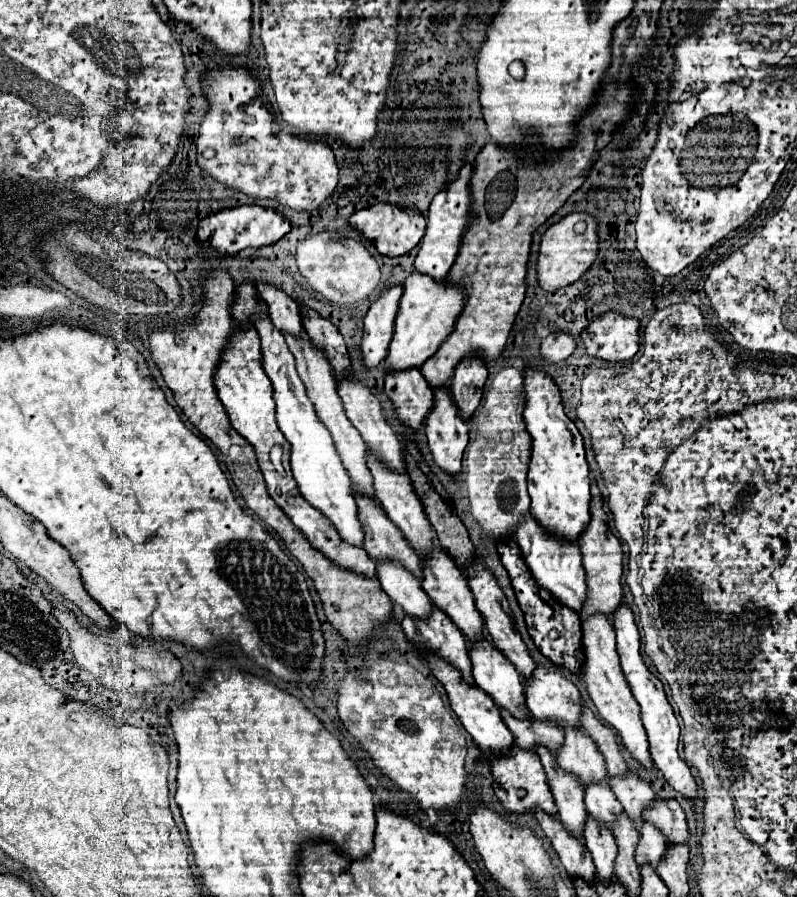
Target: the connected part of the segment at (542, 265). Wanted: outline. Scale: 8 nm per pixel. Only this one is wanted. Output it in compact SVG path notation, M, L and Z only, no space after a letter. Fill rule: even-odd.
M574 212L564 216L560 222L552 224L540 240L540 252L538 252L538 262L536 262L536 272L538 272L538 284L546 292L556 292L558 288L564 288L572 282L576 282L594 262L596 252L598 252L598 236L596 236L596 220L584 212ZM586 222L584 232L576 232L576 224Z

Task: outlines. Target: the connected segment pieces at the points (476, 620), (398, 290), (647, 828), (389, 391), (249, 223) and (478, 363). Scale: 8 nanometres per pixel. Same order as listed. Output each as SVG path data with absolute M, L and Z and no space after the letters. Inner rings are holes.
M440 548L434 550L432 558L424 564L424 580L422 580L422 588L426 590L426 594L430 596L430 600L434 602L434 606L438 610L442 610L466 636L466 640L470 644L484 640L484 622L480 612L476 610L474 604L474 596L470 592L468 580L464 578L464 574L458 570L458 566L454 564L454 560L450 560L450 556L446 552L440 552Z
M392 286L386 290L380 300L376 300L366 318L362 332L362 362L368 368L376 368L388 354L388 344L394 332L394 318L398 312L398 302L402 296L402 286Z
M644 824L640 830L640 844L636 848L638 866L642 868L642 864L650 864L652 868L658 868L664 854L666 854L666 838L652 824Z
M418 368L386 374L384 392L392 400L398 420L404 426L412 430L420 430L424 426L426 416L434 408L434 390L426 384Z
M238 206L226 212L214 212L214 216L202 220L202 224L198 226L198 244L204 246L206 242L206 248L234 256L246 248L272 246L288 232L290 232L290 222L284 220L278 212L260 206Z
M464 358L456 366L450 382L450 396L464 420L468 420L476 412L482 400L482 388L486 384L486 378L488 370L480 358Z

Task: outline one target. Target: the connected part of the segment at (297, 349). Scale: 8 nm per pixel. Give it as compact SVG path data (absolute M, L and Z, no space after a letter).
M302 334L298 340L292 340L292 336L286 338L286 344L290 348L290 352L294 354L296 358L296 370L298 370L298 376L300 380L304 382L306 386L306 392L308 392L308 398L310 402L314 404L316 408L316 414L320 418L320 422L330 430L332 434L332 440L334 440L334 446L336 446L336 452L352 480L352 484L356 486L356 490L370 498L372 502L376 502L376 496L374 496L374 480L370 476L370 470L366 466L366 444L362 440L362 436L358 434L358 430L352 426L352 422L346 418L346 412L344 412L344 404L338 396L338 390L336 390L336 378L334 374L330 372L330 364L326 360L326 356L322 352L318 352L318 348L314 348L314 344L310 344L310 340L306 340L306 334Z

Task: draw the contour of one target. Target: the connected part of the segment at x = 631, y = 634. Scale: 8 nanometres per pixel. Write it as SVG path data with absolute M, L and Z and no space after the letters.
M622 604L616 610L616 614L614 614L614 630L616 630L616 640L618 640L616 648L618 648L618 654L620 654L622 672L624 672L626 680L628 680L632 692L634 692L636 702L640 704L642 722L644 722L644 728L648 732L652 760L654 760L656 768L662 770L666 782L676 792L680 792L684 798L696 800L698 798L698 784L696 784L696 780L694 780L688 764L684 760L680 760L680 756L678 756L678 734L680 734L680 726L678 726L676 714L674 714L672 706L666 700L662 682L646 668L646 664L642 660L642 654L640 654L640 634L638 634L638 628L636 628L636 622L634 622L634 616L632 616L632 610L626 604Z

